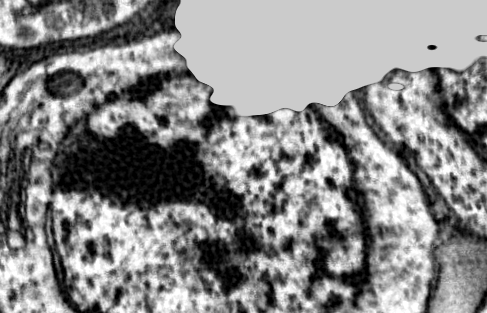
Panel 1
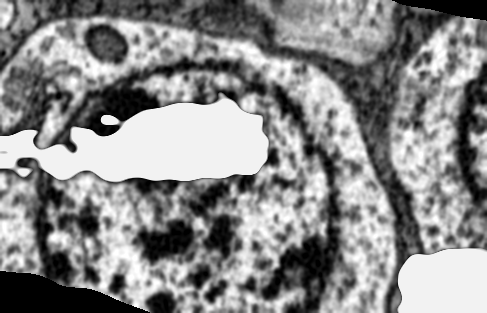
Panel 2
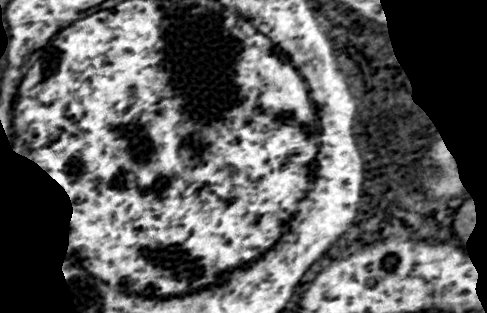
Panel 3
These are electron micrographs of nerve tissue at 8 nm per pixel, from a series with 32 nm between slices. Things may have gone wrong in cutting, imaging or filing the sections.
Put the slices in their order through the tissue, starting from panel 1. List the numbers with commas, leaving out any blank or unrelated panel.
1, 3, 2

